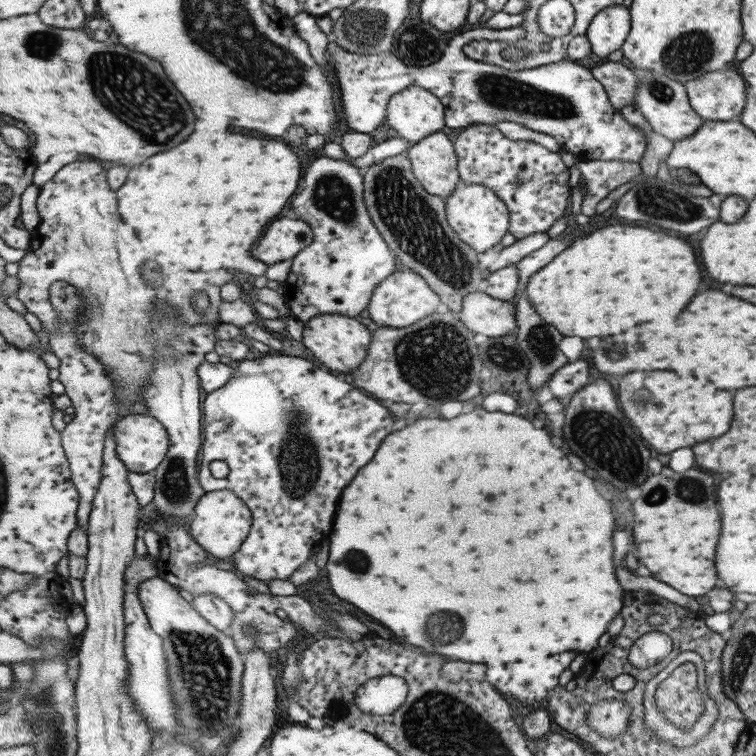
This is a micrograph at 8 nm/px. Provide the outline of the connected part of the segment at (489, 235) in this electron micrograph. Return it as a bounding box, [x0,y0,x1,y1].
[446,182,511,252]

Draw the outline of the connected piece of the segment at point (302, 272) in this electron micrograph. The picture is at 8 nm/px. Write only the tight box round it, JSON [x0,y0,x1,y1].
[281,158,397,324]

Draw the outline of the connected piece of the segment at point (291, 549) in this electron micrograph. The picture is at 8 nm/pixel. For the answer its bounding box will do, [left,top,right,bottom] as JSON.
[201,351,393,584]

